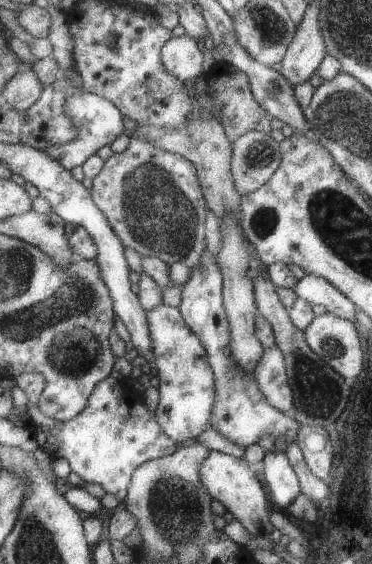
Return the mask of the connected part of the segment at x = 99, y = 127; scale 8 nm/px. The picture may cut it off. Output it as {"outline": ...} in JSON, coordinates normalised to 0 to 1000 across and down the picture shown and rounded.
{"outline":[[[223,165],[196,168],[180,181],[180,195],[191,197],[191,209],[202,213],[202,223],[215,227],[212,245],[177,257],[148,257],[124,266],[142,280],[169,289],[180,301],[199,301],[207,294],[226,296],[226,291],[263,273],[280,259],[298,259],[328,238],[341,238],[339,209],[328,195],[293,176],[277,174],[255,165]]]}

